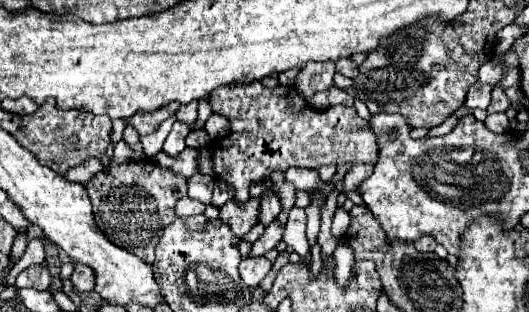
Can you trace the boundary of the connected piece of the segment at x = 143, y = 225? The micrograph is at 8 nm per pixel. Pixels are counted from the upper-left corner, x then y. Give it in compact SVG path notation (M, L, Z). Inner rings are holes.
M150 158L110 166L86 182L92 200L94 220L110 242L134 252L144 262L154 260L154 248L162 238L162 228L174 222L174 204L188 192L188 180L168 168L156 166Z

